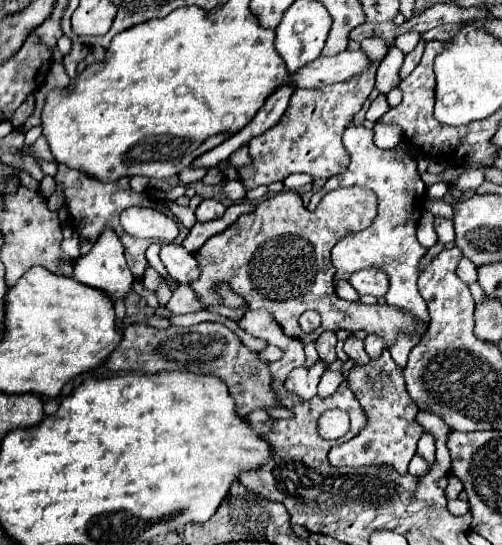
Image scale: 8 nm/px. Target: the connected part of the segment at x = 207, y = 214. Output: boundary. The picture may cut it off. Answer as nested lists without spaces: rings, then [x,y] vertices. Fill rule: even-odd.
[[[203,199],[195,213],[197,213],[197,221],[213,221],[225,213],[225,205],[219,199]]]

